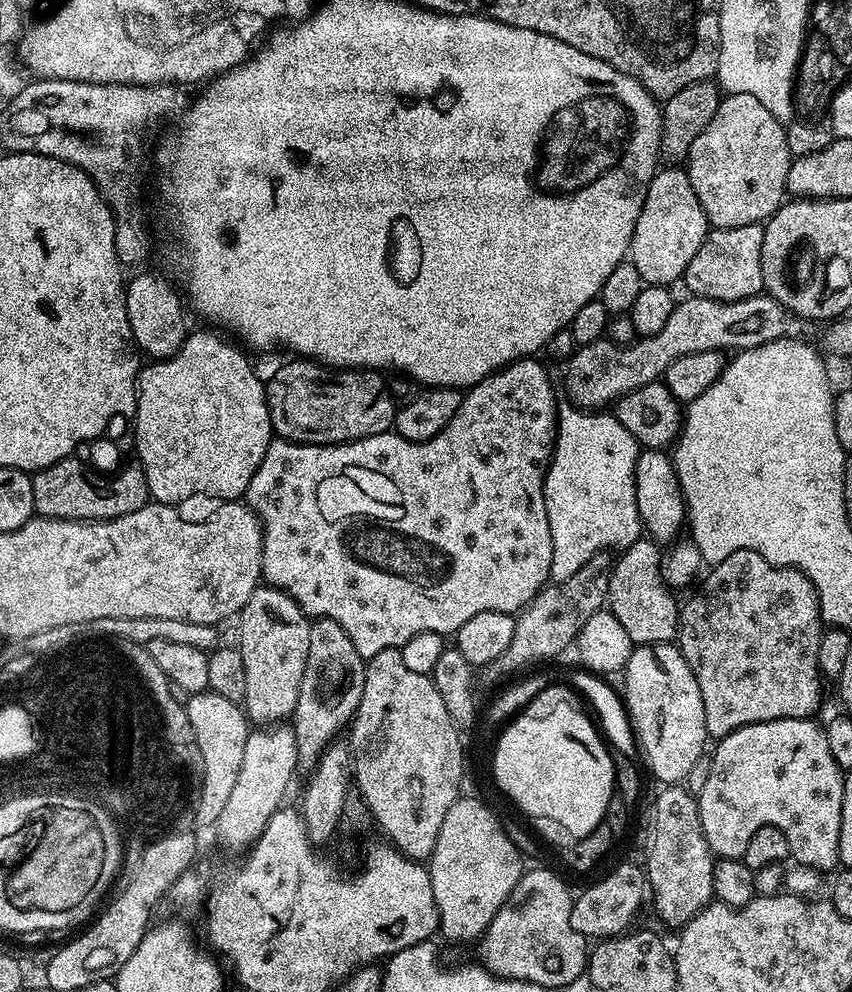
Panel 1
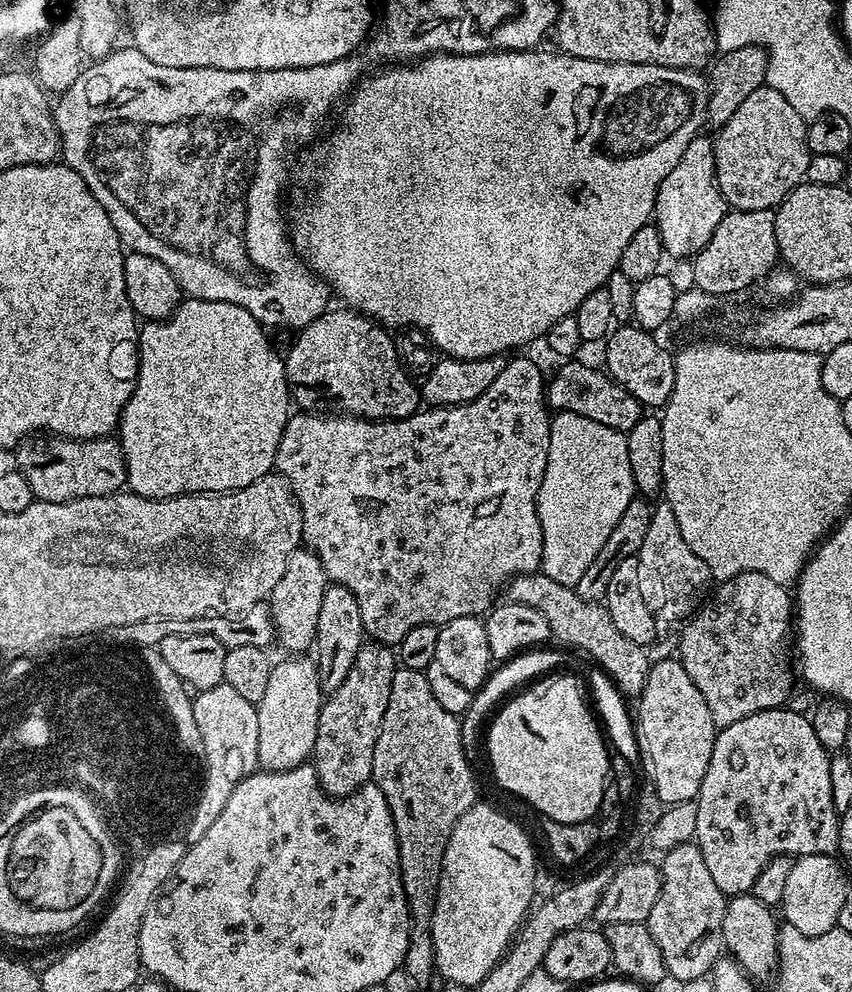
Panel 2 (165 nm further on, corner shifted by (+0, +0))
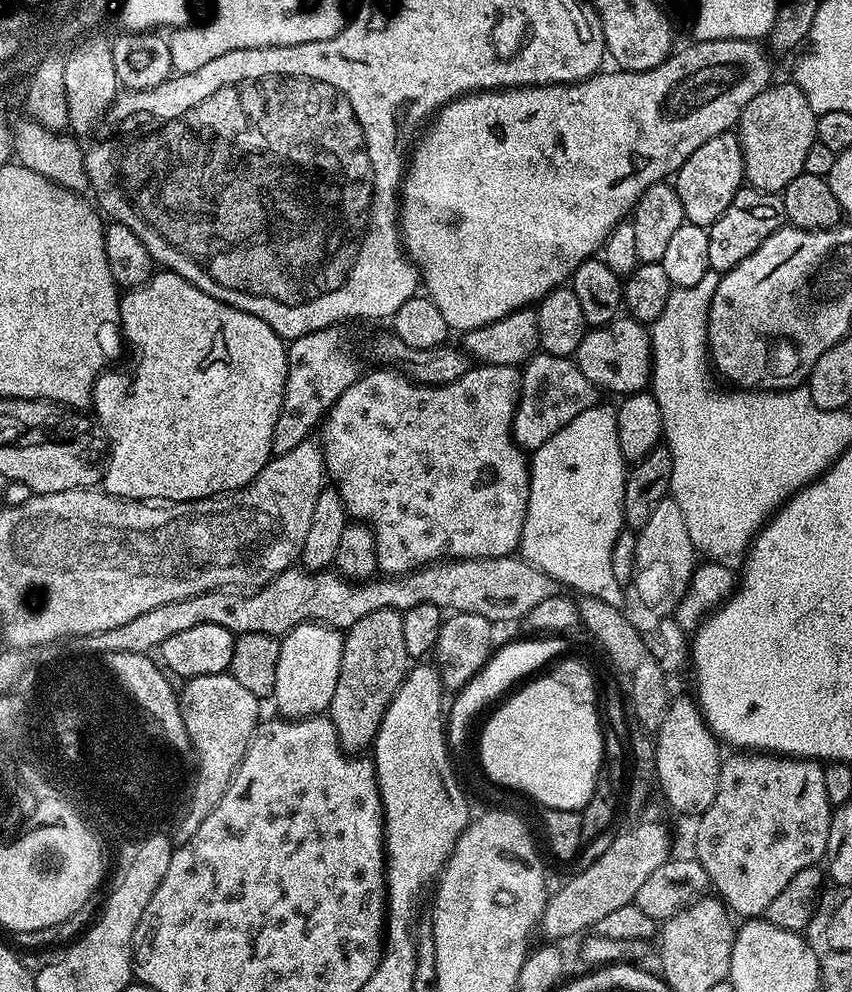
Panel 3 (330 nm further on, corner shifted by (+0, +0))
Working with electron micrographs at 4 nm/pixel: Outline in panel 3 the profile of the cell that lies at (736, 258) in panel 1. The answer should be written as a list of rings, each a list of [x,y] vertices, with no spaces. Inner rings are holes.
[[[741,187],[738,194],[726,206],[726,210],[707,229],[709,236],[709,266],[711,271],[729,272],[742,258],[750,258],[770,234],[785,227],[784,197],[774,192],[763,192],[757,188]]]

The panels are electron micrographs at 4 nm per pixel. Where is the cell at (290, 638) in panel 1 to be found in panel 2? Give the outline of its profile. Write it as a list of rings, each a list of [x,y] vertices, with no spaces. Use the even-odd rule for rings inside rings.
[[[301,546],[291,552],[289,561],[286,562],[286,572],[278,578],[268,599],[277,641],[287,649],[287,653],[302,654],[313,647],[317,634],[318,611],[321,609],[322,596],[327,585],[325,568],[313,550]]]

